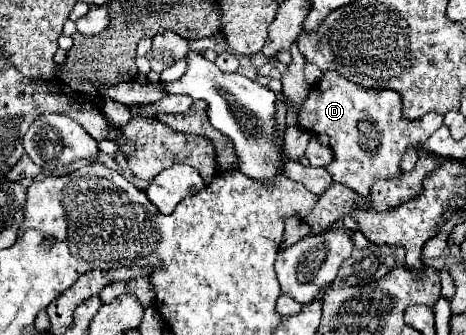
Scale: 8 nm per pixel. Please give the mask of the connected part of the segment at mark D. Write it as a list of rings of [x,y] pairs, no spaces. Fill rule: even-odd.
[[[326,71],[326,77],[310,91],[306,103],[298,113],[298,125],[310,133],[326,133],[330,137],[330,147],[334,149],[334,161],[326,167],[334,181],[354,189],[360,195],[368,195],[370,187],[378,179],[390,179],[400,175],[398,169],[400,157],[410,145],[418,145],[426,141],[436,129],[443,125],[443,116],[436,113],[427,113],[423,118],[410,121],[402,117],[402,97],[394,89],[366,89],[348,81],[346,77],[338,75],[336,71]]]

